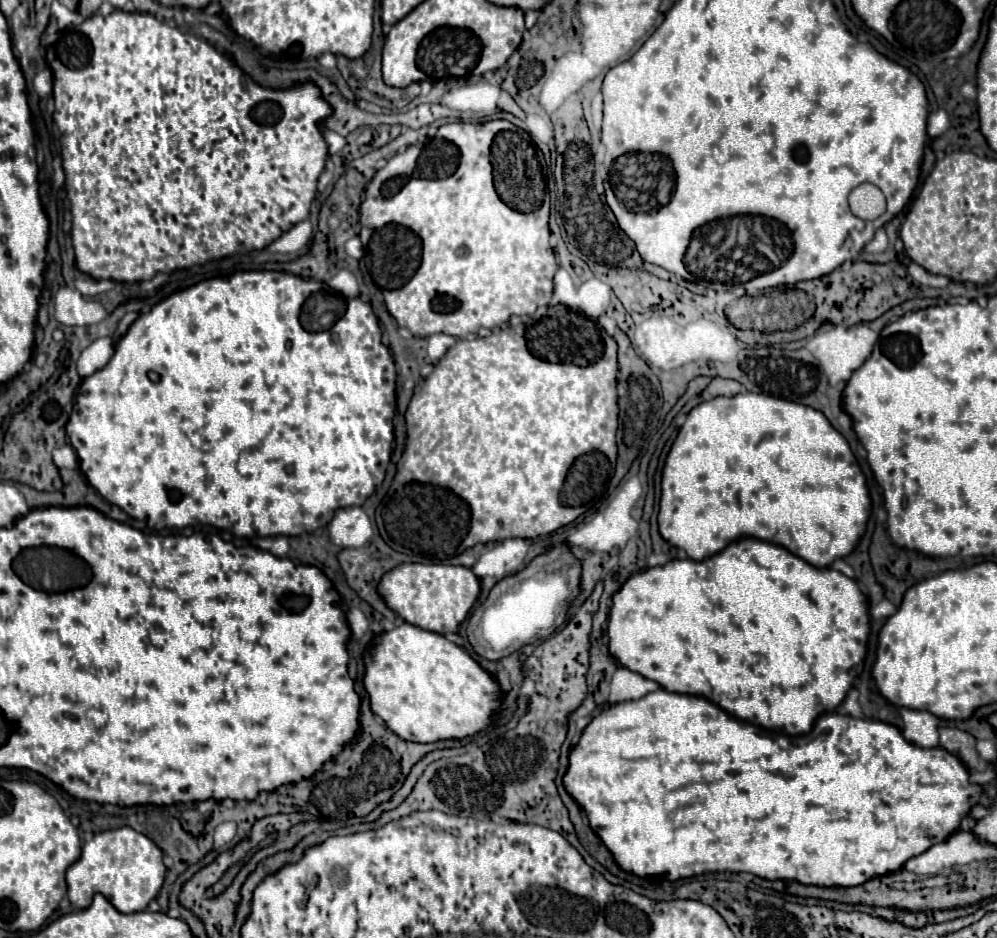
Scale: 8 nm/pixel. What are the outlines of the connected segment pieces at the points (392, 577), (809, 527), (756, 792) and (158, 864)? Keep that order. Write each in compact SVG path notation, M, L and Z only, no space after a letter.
M399 564L381 576L377 592L405 622L429 632L453 634L479 596L479 578L465 566Z
M739 392L737 396L725 398L719 396L715 400L709 402L701 402L699 406L695 406L689 414L685 424L681 426L669 454L663 466L663 478L661 478L661 500L659 500L659 532L661 536L675 548L681 548L687 552L689 558L693 560L705 560L707 556L713 556L715 552L721 552L727 544L747 536L747 538L757 538L757 540L765 540L777 546L783 546L785 550L789 550L791 554L803 558L805 562L809 562L811 566L817 568L825 568L829 566L833 560L847 556L859 542L861 534L865 532L865 524L869 518L869 510L871 510L871 500L869 500L869 492L865 486L865 476L861 474L861 470L855 464L855 458L849 450L849 444L845 442L845 438L829 424L829 420L805 406L805 404L797 404L797 402L789 402L789 400L781 400L775 396L767 396L767 394L755 394L755 392Z
M663 688L639 698L617 702L597 714L583 730L577 746L569 754L569 766L563 776L563 786L571 798L585 812L591 830L601 838L605 848L613 854L621 870L639 878L659 876L667 880L683 880L701 876L705 872L749 872L767 880L797 880L815 886L859 886L869 878L899 870L911 856L925 852L931 844L947 840L961 818L977 802L981 786L969 782L969 772L943 748L921 748L909 744L901 732L885 722L861 720L827 712L817 718L813 730L803 736L779 736L765 728L755 728L743 720L729 716L717 704L689 694L675 694Z
M133 828L99 832L83 844L79 860L67 868L67 896L75 908L87 908L95 894L103 894L115 910L123 914L139 912L161 890L165 870L163 852L145 834Z

